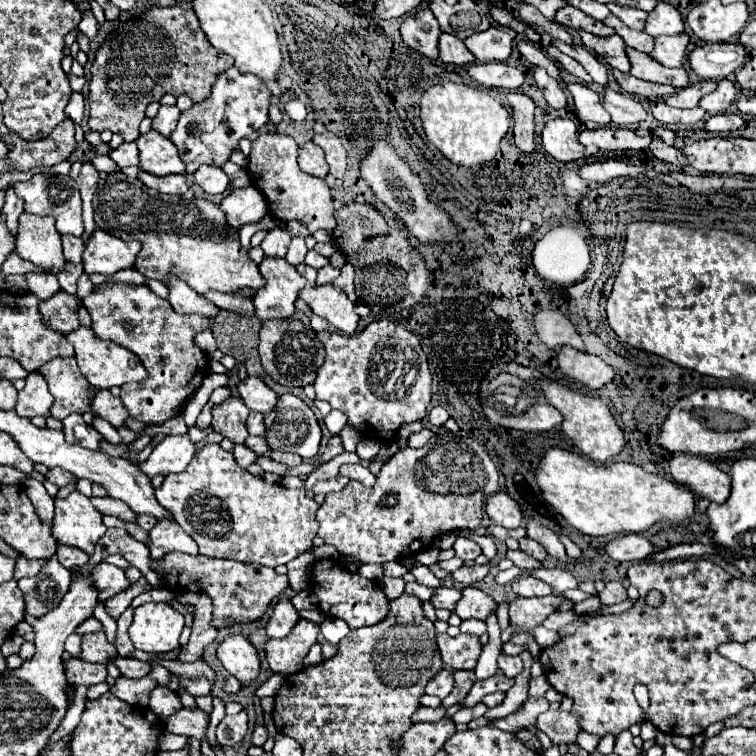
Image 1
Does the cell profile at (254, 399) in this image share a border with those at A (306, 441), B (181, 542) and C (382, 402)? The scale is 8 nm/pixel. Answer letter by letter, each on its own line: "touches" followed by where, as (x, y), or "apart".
A: touches (274, 407)
B: apart
C: apart

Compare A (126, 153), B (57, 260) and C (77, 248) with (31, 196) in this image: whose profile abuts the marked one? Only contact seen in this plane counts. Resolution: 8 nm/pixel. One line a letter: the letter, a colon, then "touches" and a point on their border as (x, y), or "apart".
A: apart
B: touches (46, 215)
C: touches (71, 235)

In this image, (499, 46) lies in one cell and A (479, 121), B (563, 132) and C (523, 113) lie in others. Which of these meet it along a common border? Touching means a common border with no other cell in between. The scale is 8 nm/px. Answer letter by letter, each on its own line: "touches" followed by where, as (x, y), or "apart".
A: apart
B: apart
C: apart

